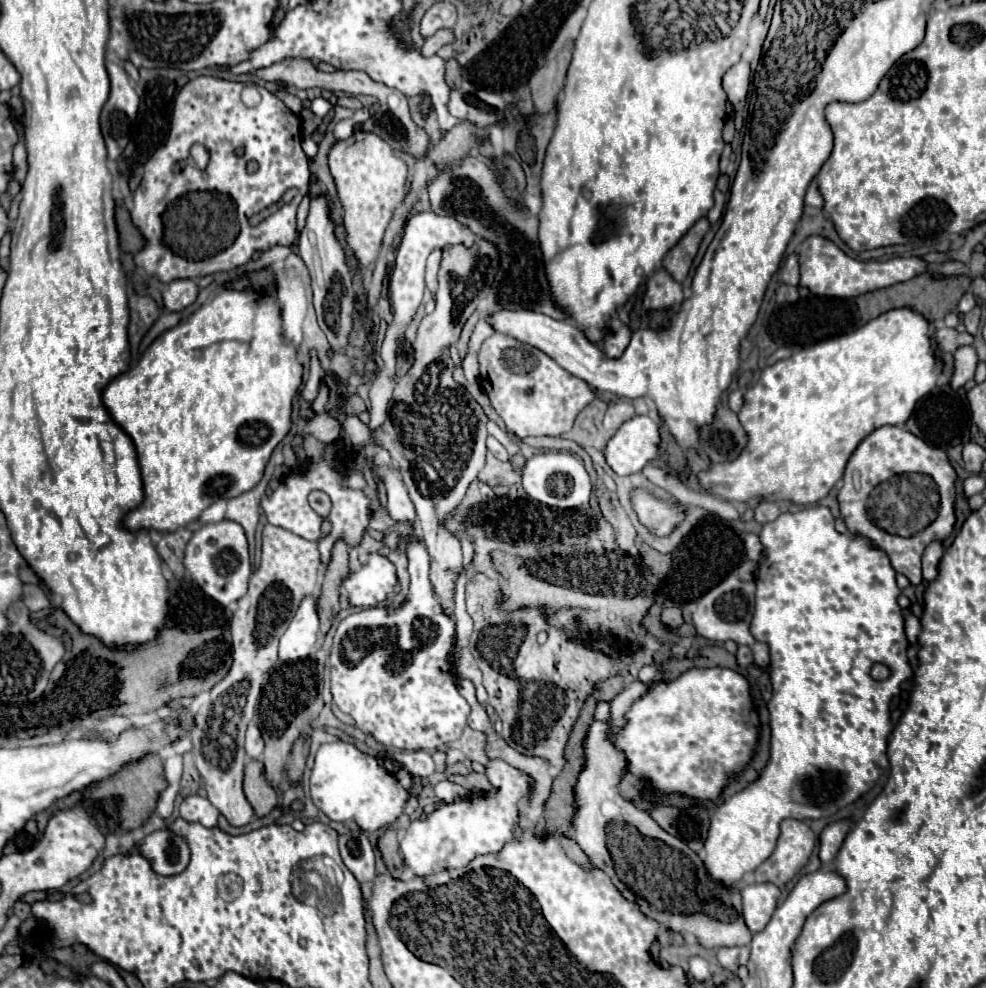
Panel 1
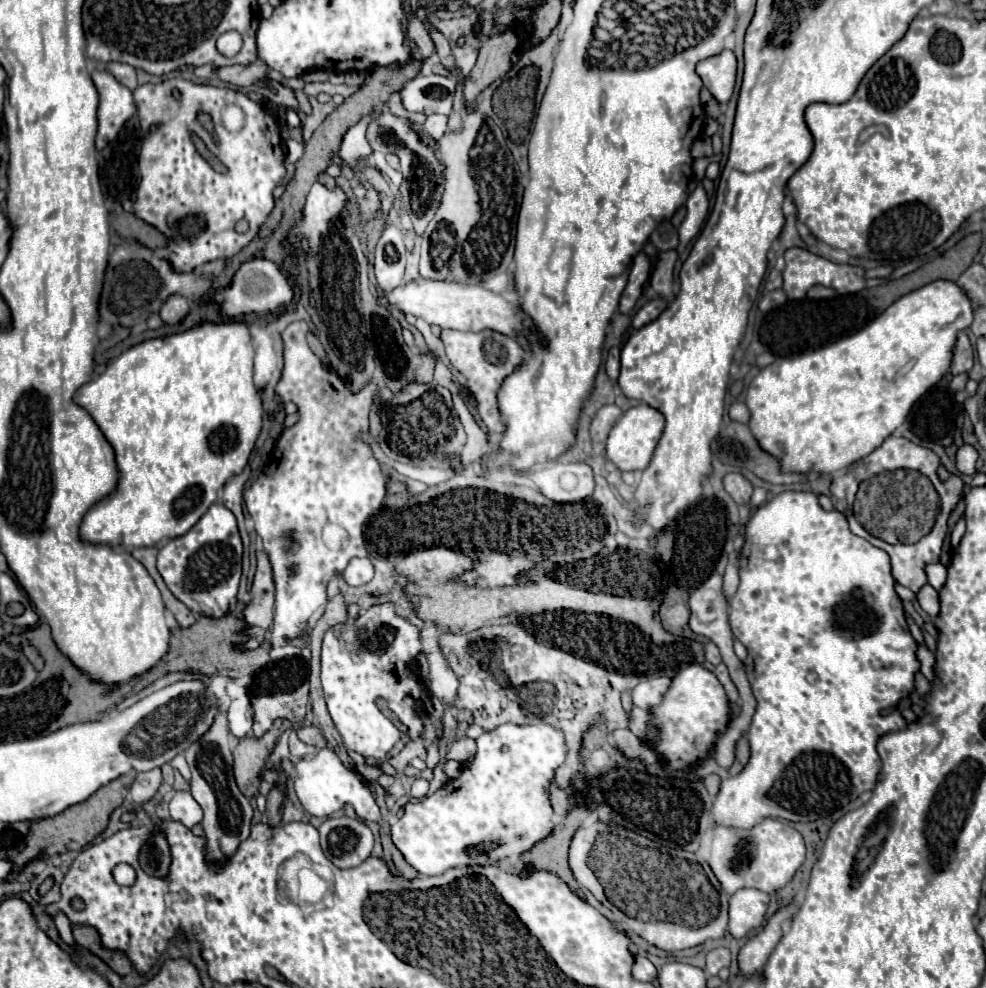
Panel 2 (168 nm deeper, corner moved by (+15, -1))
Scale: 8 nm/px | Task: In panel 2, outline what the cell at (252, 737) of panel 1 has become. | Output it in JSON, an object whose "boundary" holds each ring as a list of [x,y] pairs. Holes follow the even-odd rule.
{"boundary":[[[232,681],[226,687],[228,697],[230,697],[230,731],[236,739],[244,739],[246,735],[250,735],[252,729],[252,709],[248,707],[248,695],[242,687],[234,685]]]}

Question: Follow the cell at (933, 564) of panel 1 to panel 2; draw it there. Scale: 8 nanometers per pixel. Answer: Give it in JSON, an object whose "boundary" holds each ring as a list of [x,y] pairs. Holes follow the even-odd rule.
{"boundary":[[[932,563],[932,565],[926,565],[924,567],[926,571],[926,577],[928,577],[928,583],[934,587],[934,589],[940,589],[946,581],[946,567],[942,563]]]}

